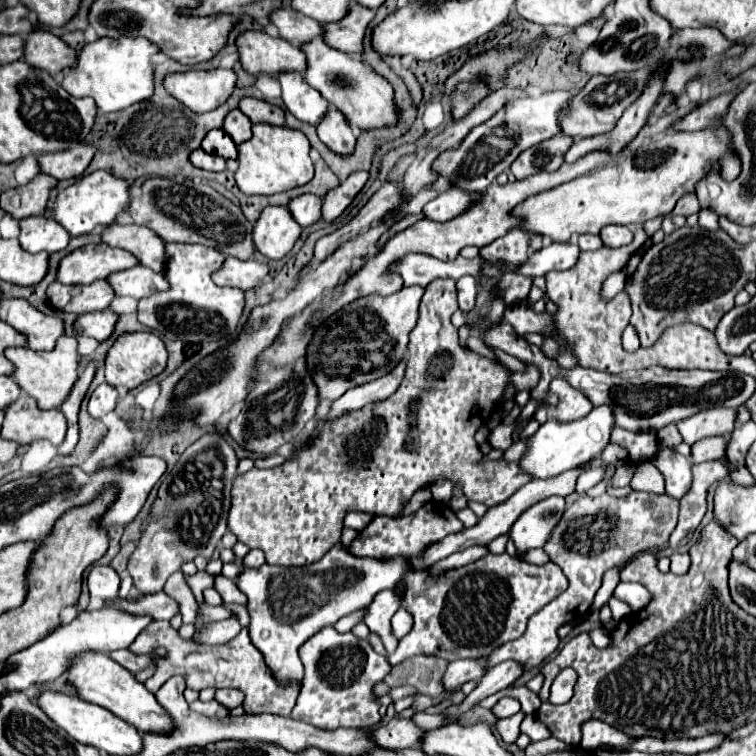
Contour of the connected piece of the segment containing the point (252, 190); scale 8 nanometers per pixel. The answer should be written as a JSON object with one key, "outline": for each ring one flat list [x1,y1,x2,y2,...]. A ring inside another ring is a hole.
{"outline":[[253,124,253,138,237,148,239,170,235,174,235,182,239,190,249,196,271,196,311,182,313,162,309,158,309,148,307,136,299,130,289,130,287,126]]}

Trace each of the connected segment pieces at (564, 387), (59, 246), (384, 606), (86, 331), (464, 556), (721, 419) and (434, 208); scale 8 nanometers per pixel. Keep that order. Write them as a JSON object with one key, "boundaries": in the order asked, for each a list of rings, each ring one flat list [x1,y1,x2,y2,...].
{"boundaries":[[[555,378,549,386,549,392,559,396,559,404,553,408,551,418,561,420,561,422,573,422,575,418,583,418,593,410,591,400,583,396,583,392,575,390,567,380]],[[31,216,21,220,19,242,27,252,59,252,65,250,71,236,49,216]],[[389,589,377,594,371,606,367,608,365,624,373,634,381,638,387,654,391,654,397,648,397,638,391,634,391,616,400,606,401,594,396,589]],[[109,308,103,312,89,312,89,314,83,314,77,318,75,330,79,336,91,336,91,338,97,338,99,342,103,342,113,334,117,320,119,320,119,314,115,314]],[[471,546,471,548,463,550,463,552,457,552,457,554,447,556,445,560,439,560,439,562,433,564,433,566,435,566,435,570,451,570,451,568,455,568,455,566,471,564,471,562,479,560,481,556,485,556,485,554,487,554,485,546]],[[715,408,703,410,683,422,677,422,677,428,687,444,695,444,701,438,709,436,729,436,735,428,737,410,731,408]],[[449,188,449,190,441,192,433,202,429,202,423,208,423,212,427,214,429,220,443,222,443,220,463,214,463,210,469,210,471,202,475,202,475,198,479,198,479,194,467,194,467,190]]]}

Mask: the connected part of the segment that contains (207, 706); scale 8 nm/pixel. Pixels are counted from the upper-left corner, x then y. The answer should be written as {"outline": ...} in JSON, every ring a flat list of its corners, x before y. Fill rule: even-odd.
{"outline":[[211,700,211,702,195,702,191,704,191,710,199,712,199,714,205,714,205,716,219,716,219,718,225,718,229,716,229,708,225,708,223,704,219,704,217,700]]}

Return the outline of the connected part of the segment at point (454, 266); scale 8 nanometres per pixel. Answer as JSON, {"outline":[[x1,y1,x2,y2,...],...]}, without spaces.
{"outline":[[409,254,407,258,403,258,395,266,391,266,391,270,399,272,403,276,405,286,415,286,415,284,427,286,435,278,459,280,465,274,479,276,483,266,485,266,485,262,479,256,473,260,465,260,459,256,455,260,443,262,443,260,425,256,425,254]]}

